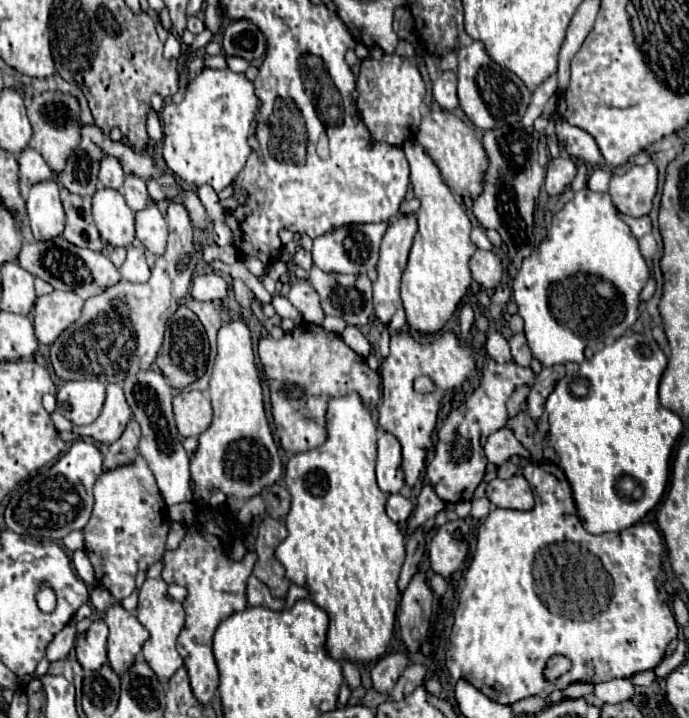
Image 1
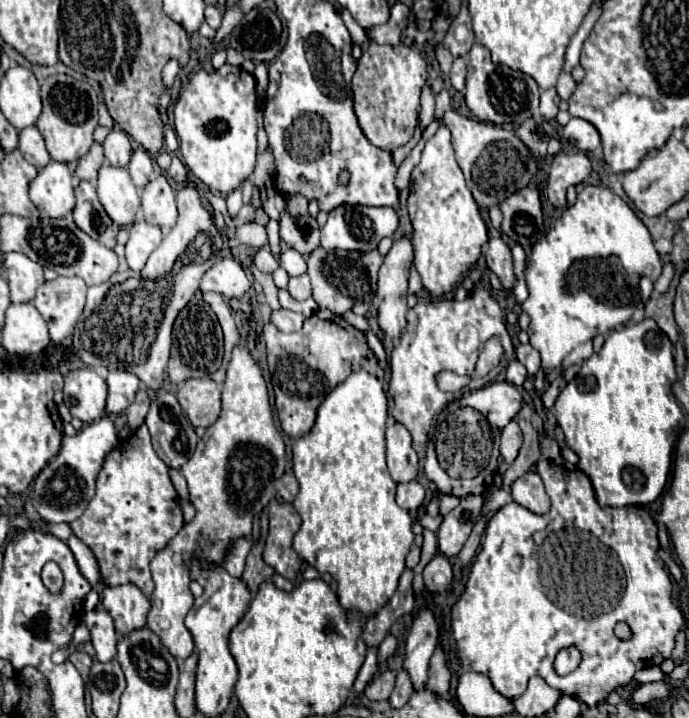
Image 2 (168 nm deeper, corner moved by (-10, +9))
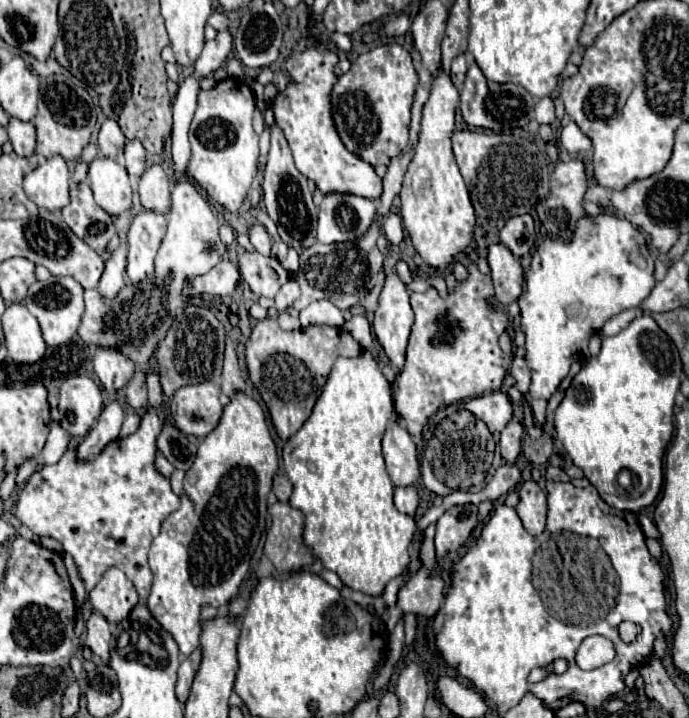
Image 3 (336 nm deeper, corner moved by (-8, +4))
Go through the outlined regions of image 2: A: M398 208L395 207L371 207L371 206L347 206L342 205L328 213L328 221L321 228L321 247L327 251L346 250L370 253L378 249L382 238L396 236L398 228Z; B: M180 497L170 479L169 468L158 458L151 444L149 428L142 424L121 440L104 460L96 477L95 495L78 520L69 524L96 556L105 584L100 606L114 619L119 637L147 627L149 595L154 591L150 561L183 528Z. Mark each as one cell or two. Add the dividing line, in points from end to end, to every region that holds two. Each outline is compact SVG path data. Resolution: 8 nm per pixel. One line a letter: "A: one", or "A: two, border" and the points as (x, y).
A: one
B: two, border (106, 585), (133, 583), (148, 597)

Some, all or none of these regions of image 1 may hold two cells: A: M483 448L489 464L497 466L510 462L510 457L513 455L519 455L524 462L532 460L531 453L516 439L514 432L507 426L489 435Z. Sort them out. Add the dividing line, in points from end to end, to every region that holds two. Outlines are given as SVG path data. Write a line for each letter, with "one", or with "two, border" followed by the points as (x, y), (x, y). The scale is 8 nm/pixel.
A: one

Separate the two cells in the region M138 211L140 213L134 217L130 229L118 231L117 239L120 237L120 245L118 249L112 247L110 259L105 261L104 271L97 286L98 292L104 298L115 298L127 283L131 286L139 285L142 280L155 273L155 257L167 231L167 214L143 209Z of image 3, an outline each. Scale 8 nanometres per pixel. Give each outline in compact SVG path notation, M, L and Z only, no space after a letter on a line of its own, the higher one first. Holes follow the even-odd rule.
M138 209L130 229L127 228L128 285L139 285L155 273L155 257L167 231L167 214Z
M126 230L118 231L117 239L120 237L120 245L118 249L112 247L110 259L105 261L104 271L100 282L98 283L97 290L104 298L115 298L121 290L127 285L126 272L127 272L127 232Z

